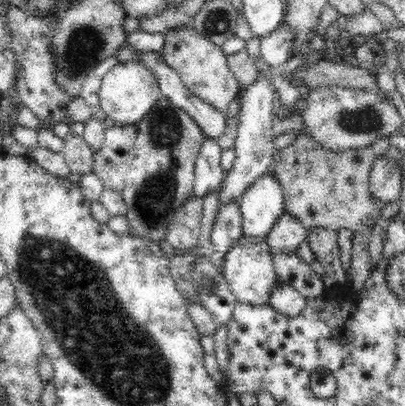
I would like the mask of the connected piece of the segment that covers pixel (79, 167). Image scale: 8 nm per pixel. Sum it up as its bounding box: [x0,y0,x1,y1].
[61,134,95,178]

